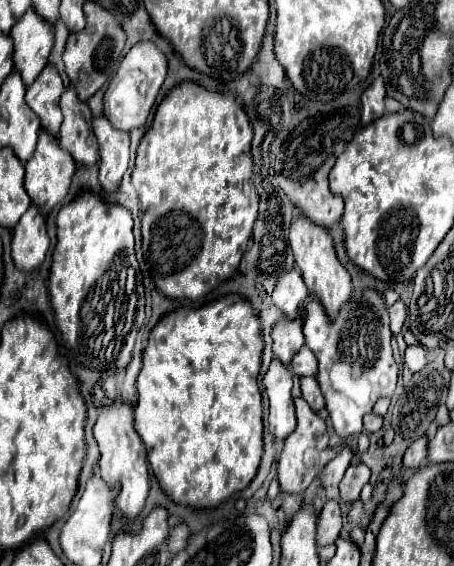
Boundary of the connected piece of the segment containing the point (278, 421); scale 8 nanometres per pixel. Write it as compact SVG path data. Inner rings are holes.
M273 359L263 383L269 395L269 431L275 439L285 439L295 429L295 407L293 407L293 373L279 359Z

